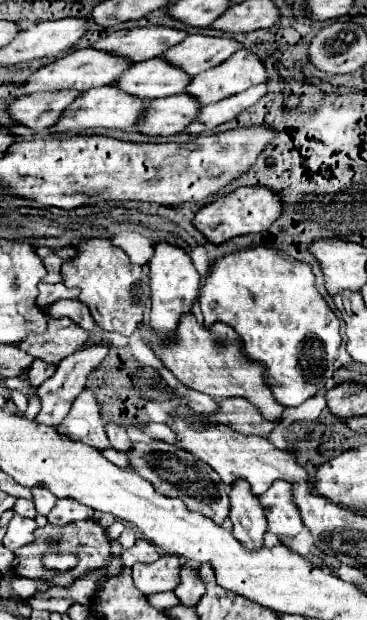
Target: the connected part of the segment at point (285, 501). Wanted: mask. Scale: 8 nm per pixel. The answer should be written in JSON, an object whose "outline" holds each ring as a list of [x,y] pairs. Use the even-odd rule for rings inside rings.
{"outline":[[[274,481],[260,497],[260,503],[266,509],[268,529],[272,529],[282,543],[302,531],[304,525],[300,521],[300,509],[296,509],[296,503],[292,501],[292,483]]]}

